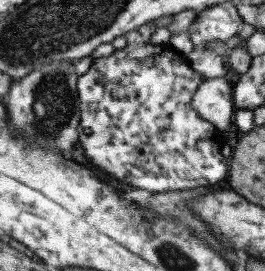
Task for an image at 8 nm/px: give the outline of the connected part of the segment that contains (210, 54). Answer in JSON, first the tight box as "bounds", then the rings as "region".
{"bounds":[189,39,230,80],"region":[[[211,39],[199,46],[194,46],[189,54],[189,61],[201,75],[209,79],[220,80],[227,74],[225,58],[230,56],[229,51],[225,41]]]}

